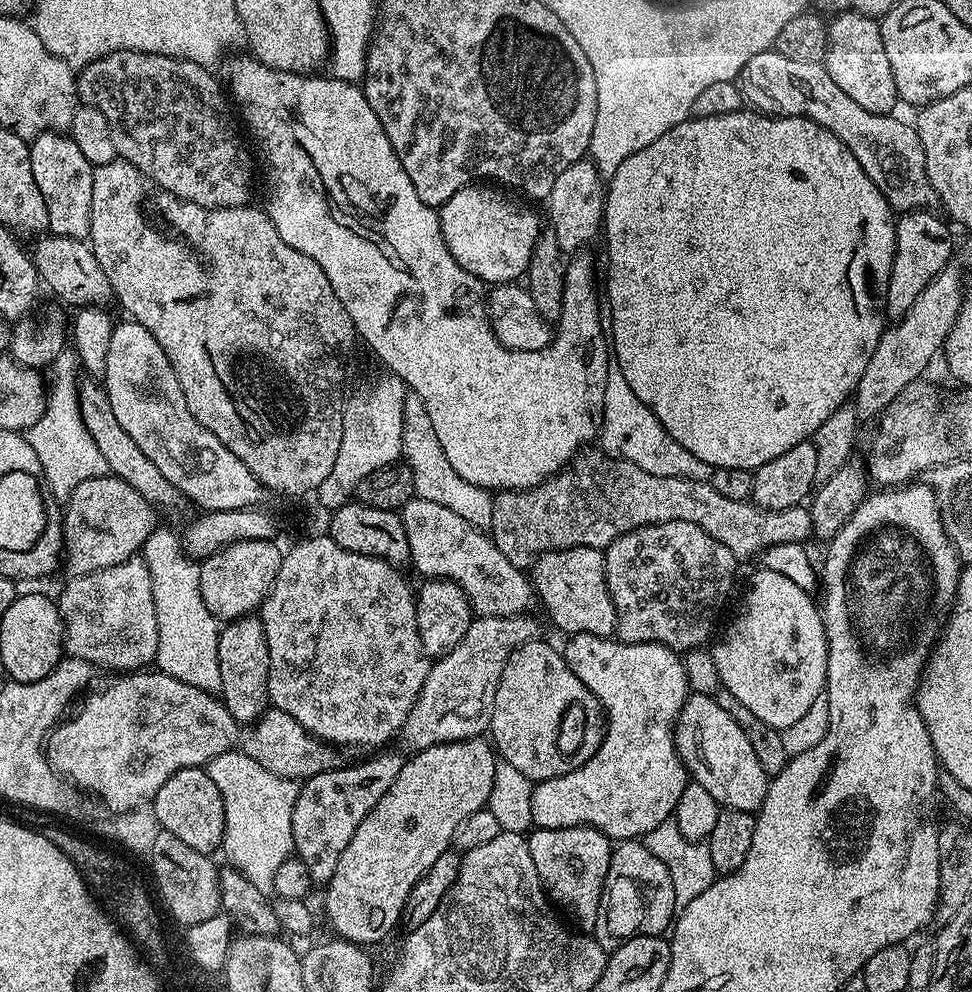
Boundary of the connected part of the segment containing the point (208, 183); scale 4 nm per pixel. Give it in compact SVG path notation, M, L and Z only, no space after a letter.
M110 52L79 69L76 95L83 103L102 110L106 122L110 122L117 157L138 166L159 188L203 208L242 208L252 196L252 156L236 133L237 121L229 97L212 74L201 64L182 58L149 52Z

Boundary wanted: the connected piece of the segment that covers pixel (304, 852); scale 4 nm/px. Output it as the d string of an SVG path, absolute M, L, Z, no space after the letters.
M388 752L385 756L376 755L380 754L369 755L372 757L365 764L352 764L349 768L337 766L328 772L319 772L299 785L300 793L294 802L292 815L292 846L298 859L306 862L313 885L327 885L338 867L338 858L342 858L342 850L346 850L346 846L350 846L350 838L354 838L354 830L362 826L362 818L366 818L366 814L370 814L374 806L378 806L382 794L390 790L398 770L402 770L405 762L403 755L399 756L396 752Z

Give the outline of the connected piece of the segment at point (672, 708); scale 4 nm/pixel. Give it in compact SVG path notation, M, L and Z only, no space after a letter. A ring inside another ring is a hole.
M572 634L562 647L570 670L600 699L606 716L604 741L578 770L539 781L532 789L530 814L538 828L593 828L613 842L640 840L675 813L682 790L690 783L688 767L676 752L674 725L690 695L681 653L661 644L626 644L619 638Z

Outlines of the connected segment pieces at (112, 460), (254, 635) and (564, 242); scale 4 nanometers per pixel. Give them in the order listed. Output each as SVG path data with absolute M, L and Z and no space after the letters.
M96 378L81 379L79 394L82 420L91 437L94 438L99 452L105 458L109 473L122 478L122 482L134 486L134 490L138 490L142 498L146 498L157 510L165 508L166 511L172 512L175 508L185 507L186 501L183 494L172 485L170 478L166 478L166 474L162 474L162 470L158 470L158 466L154 466L154 462L150 462L150 458L146 458L146 454L138 450L138 442L134 442L134 438L130 438L130 434L122 430L122 425L114 414L114 406L110 406L110 398L103 383Z
M259 615L244 616L241 620L229 620L219 629L216 672L220 675L218 695L226 710L241 724L255 724L259 716L270 707L268 699L268 675L270 658L266 646L266 634Z
M585 158L566 166L558 178L554 178L554 186L546 198L548 204L548 220L550 230L565 253L572 254L583 244L597 239L604 222L604 198L606 184L598 169L593 166L591 159Z

